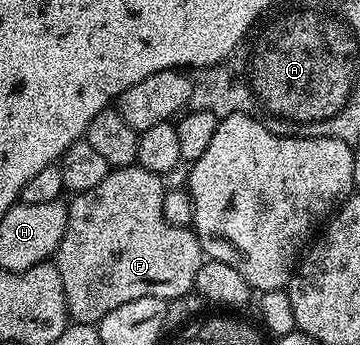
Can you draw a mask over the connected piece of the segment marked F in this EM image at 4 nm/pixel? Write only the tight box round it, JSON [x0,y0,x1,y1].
[54,165,205,325]

